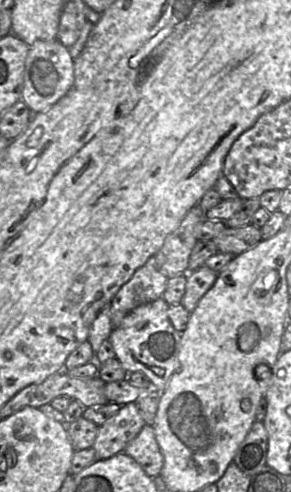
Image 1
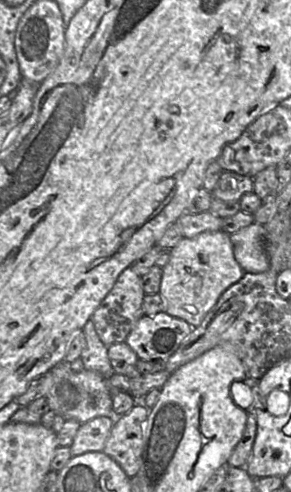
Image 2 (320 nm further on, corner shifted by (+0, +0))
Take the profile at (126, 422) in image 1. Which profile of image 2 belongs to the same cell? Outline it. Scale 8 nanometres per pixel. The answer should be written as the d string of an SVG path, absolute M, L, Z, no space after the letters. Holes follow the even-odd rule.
M100 416L80 425L70 450L72 456L86 452L101 452L111 433L114 419Z

